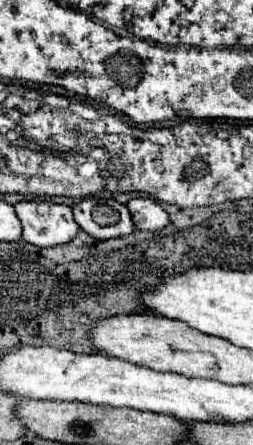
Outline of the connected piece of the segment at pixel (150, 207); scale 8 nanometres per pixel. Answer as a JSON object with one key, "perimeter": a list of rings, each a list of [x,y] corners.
{"perimeter":[[[133,198],[127,202],[127,208],[133,216],[133,224],[137,226],[137,230],[157,232],[169,224],[167,212],[151,198]]]}

